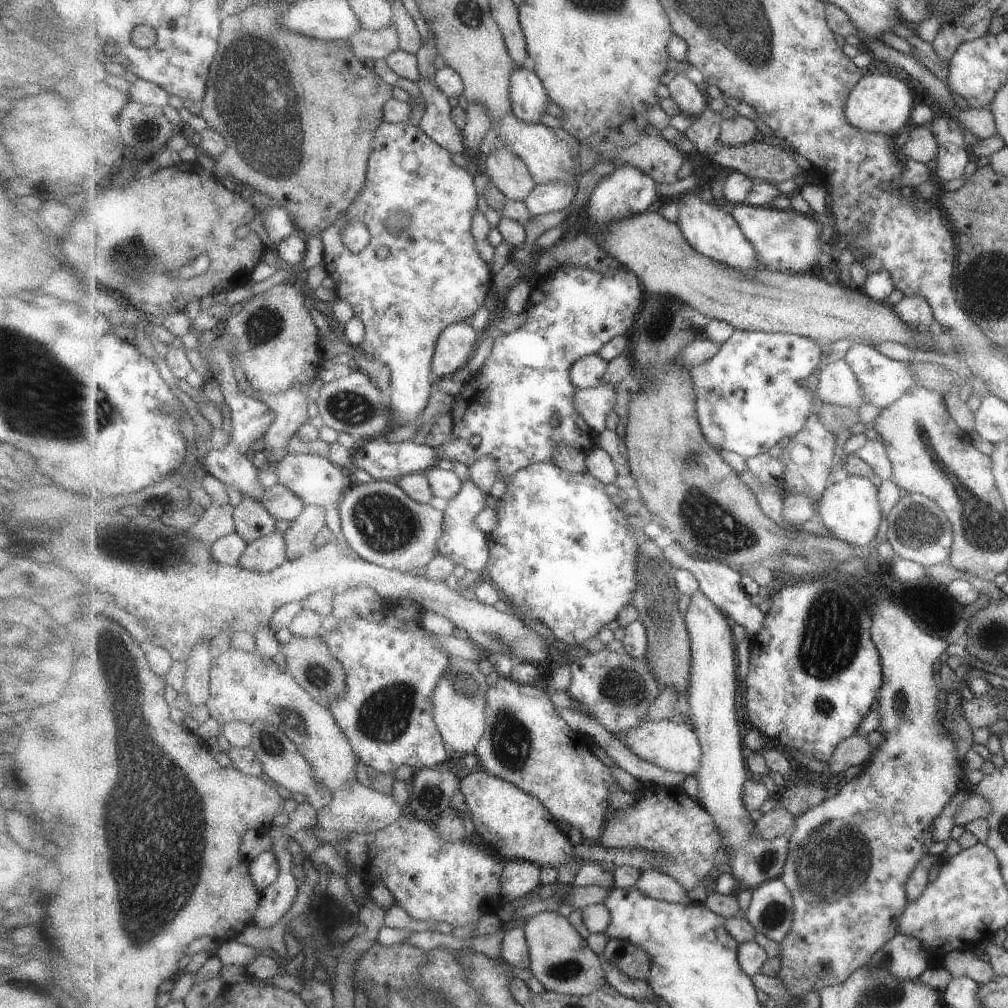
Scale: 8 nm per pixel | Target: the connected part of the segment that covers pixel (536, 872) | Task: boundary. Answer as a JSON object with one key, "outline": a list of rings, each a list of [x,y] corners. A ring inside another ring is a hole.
{"outline":[[[507,861],[501,875],[501,892],[504,902],[513,902],[535,893],[542,885],[540,876],[543,866],[531,861]]]}

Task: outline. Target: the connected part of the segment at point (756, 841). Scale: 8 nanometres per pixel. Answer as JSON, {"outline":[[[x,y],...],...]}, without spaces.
{"outline":[[[701,591],[696,592],[692,596],[692,601],[685,616],[686,623],[688,626],[690,645],[692,646],[692,667],[690,668],[690,685],[686,692],[686,697],[688,700],[688,714],[686,714],[686,719],[689,721],[697,733],[698,738],[702,746],[702,759],[699,770],[695,774],[695,779],[698,783],[698,795],[700,797],[701,806],[705,810],[712,814],[713,820],[716,822],[718,829],[722,832],[722,839],[724,840],[724,845],[728,846],[728,853],[730,854],[729,866],[732,869],[731,874],[733,877],[744,884],[746,888],[756,889],[761,885],[764,885],[767,881],[772,881],[773,879],[780,878],[781,873],[784,872],[785,861],[788,860],[789,856],[789,841],[792,835],[791,830],[787,831],[783,836],[774,839],[762,839],[756,834],[756,822],[749,820],[749,810],[744,803],[744,786],[747,784],[747,768],[746,757],[743,756],[743,738],[741,738],[741,728],[739,728],[739,722],[737,722],[737,704],[735,704],[735,694],[737,694],[737,654],[735,654],[735,640],[733,640],[733,632],[731,632],[731,624],[727,620],[727,616],[721,612],[718,606],[715,606]]]}

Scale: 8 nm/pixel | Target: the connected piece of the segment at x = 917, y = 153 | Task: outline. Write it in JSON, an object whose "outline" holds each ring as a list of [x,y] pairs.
{"outline":[[[927,124],[907,129],[909,141],[904,144],[903,156],[922,163],[936,160],[940,152],[939,140]]]}

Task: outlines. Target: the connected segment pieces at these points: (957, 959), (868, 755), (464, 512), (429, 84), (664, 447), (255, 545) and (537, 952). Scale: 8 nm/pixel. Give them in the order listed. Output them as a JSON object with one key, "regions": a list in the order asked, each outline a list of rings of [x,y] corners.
{"regions":[[[[957,949],[947,954],[943,959],[943,966],[955,977],[973,977],[979,984],[989,982],[989,979],[994,976],[986,957],[975,957],[968,949]]],[[[855,734],[841,741],[833,751],[832,760],[828,762],[828,772],[839,774],[851,766],[864,766],[871,760],[875,748],[871,747],[865,735]]],[[[470,468],[467,469],[469,476],[462,482],[463,488],[448,502],[445,509],[444,531],[439,541],[439,553],[449,556],[456,566],[463,565],[468,571],[479,571],[484,575],[490,548],[487,534],[475,524],[475,520],[482,510],[492,505],[492,497],[474,481]]],[[[420,79],[417,82],[422,90],[426,111],[420,122],[421,130],[437,144],[444,146],[450,153],[466,155],[466,140],[452,117],[453,100],[442,92],[434,80]]],[[[645,294],[645,302],[641,304],[639,314],[636,314],[637,322],[632,324],[629,350],[633,362],[629,375],[634,378],[634,389],[630,392],[625,436],[627,465],[636,479],[639,496],[651,512],[653,521],[657,521],[663,530],[671,534],[673,541],[681,543],[695,558],[722,562],[734,568],[751,562],[762,563],[789,546],[797,546],[801,551],[808,547],[809,556],[817,555],[819,550],[828,551],[829,555],[836,555],[841,561],[857,555],[856,546],[833,536],[809,533],[803,545],[794,542],[794,534],[784,531],[761,510],[755,493],[741,482],[735,469],[723,461],[718,449],[705,438],[696,409],[693,368],[682,359],[682,350],[697,339],[705,338],[705,334],[704,330],[699,332],[693,326],[685,312],[691,312],[691,306],[681,302],[675,295]]],[[[273,532],[249,544],[240,557],[239,566],[253,572],[271,572],[288,562],[285,536]]],[[[541,911],[533,915],[524,929],[529,945],[530,970],[545,990],[583,996],[608,984],[605,960],[589,948],[587,940],[581,938],[575,926],[559,911]]]]}

